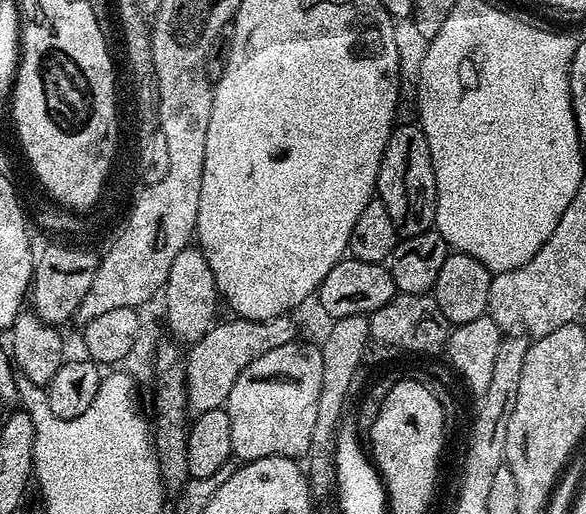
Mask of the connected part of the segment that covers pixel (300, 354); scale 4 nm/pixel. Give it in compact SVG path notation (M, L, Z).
M301 344L275 347L275 351L267 351L267 355L259 355L242 371L239 379L235 379L235 387L231 387L231 395L226 399L223 408L229 412L231 419L231 447L233 457L238 462L244 463L268 457L301 459L301 456L304 458L308 454L318 414L323 355L316 344Z

